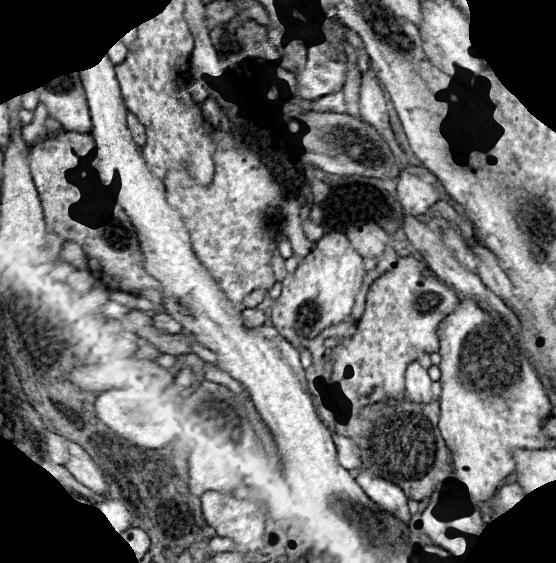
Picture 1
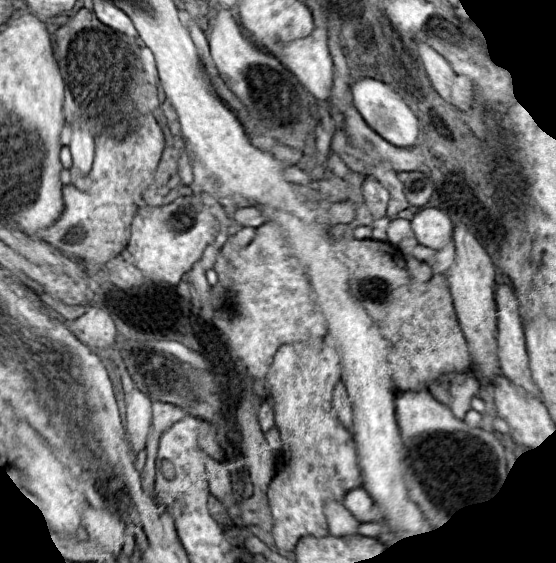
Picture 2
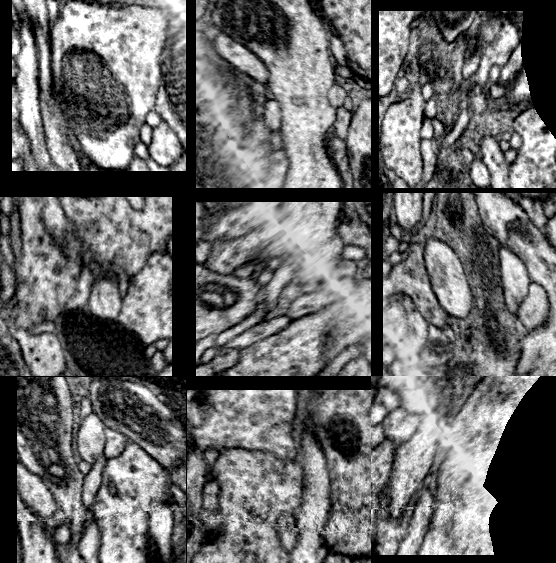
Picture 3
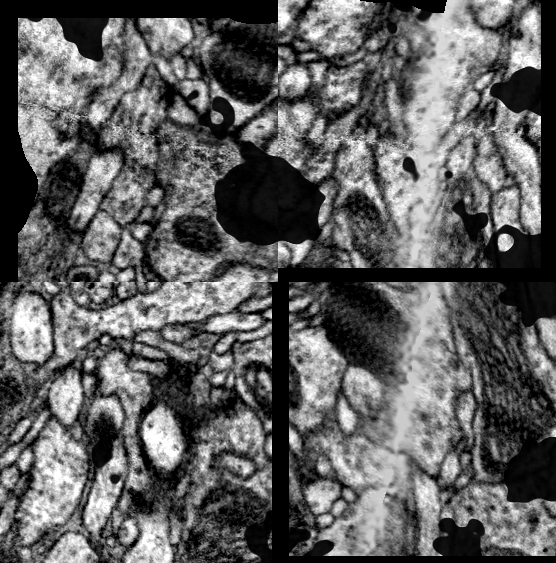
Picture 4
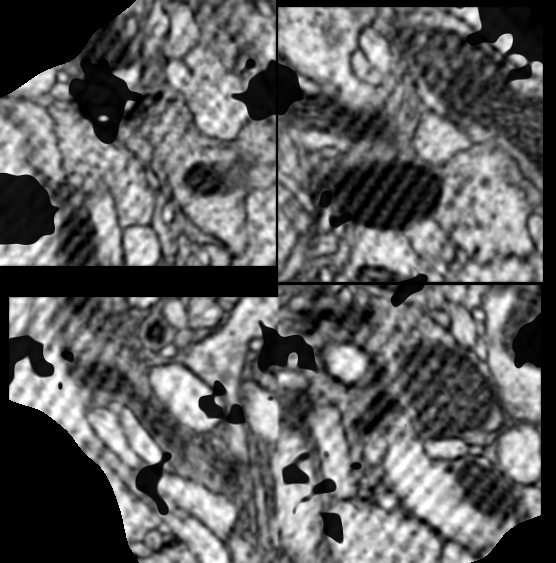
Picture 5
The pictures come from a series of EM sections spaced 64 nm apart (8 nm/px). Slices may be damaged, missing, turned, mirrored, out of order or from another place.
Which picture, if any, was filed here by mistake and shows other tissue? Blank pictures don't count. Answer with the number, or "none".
none

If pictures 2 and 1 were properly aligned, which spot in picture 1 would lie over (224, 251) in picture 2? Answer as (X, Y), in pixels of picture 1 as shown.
(273, 280)

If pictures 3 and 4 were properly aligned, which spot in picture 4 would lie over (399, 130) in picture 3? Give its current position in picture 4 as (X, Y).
(59, 489)

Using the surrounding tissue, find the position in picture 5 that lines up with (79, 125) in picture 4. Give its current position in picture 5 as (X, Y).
(53, 191)

